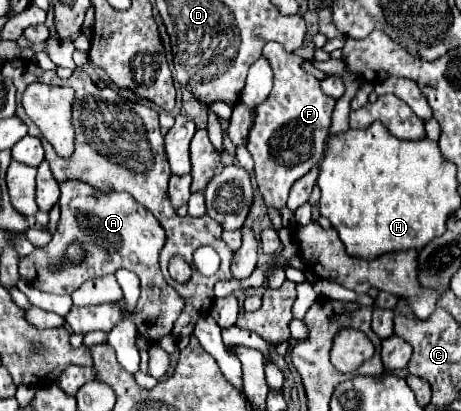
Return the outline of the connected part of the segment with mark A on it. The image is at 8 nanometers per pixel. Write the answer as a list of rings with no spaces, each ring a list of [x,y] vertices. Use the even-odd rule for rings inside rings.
[[[68,181],[60,183],[60,207],[62,217],[56,227],[56,241],[48,243],[44,249],[34,249],[32,255],[20,259],[20,277],[48,293],[56,295],[70,295],[76,291],[84,281],[96,279],[108,273],[116,273],[118,269],[128,269],[136,273],[140,279],[140,299],[130,311],[120,301],[120,311],[124,317],[132,317],[138,329],[138,335],[148,343],[158,343],[164,335],[172,333],[172,327],[176,319],[180,317],[180,311],[186,305],[186,299],[180,297],[162,277],[158,267],[158,253],[164,245],[164,229],[160,223],[146,211],[142,205],[138,205],[128,193],[98,193],[92,191],[90,185],[82,181]],[[72,241],[82,241],[88,257],[79,264],[71,264],[64,258],[64,251]],[[64,263],[58,271],[48,271],[50,265]]]

